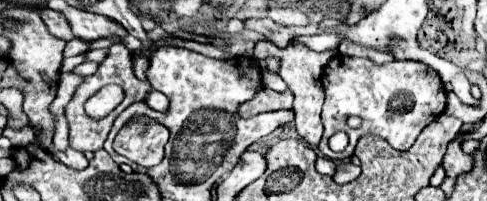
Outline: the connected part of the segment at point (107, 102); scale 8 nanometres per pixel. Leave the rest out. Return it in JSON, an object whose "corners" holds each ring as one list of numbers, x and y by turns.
{"corners":[[105,86,101,88,95,96,91,96,85,104,85,110,95,116,95,118,101,118,105,116,107,112,111,112,119,102,123,100,123,90,119,86]]}

